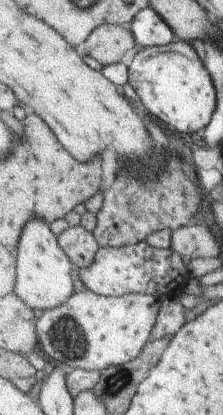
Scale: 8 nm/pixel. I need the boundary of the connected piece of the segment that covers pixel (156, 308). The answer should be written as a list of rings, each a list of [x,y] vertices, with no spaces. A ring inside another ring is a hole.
[[[85,289],[72,294],[66,303],[45,310],[37,319],[39,345],[54,364],[68,365],[70,370],[105,370],[127,364],[140,355],[156,329],[162,301],[156,295],[128,293],[103,296]]]

